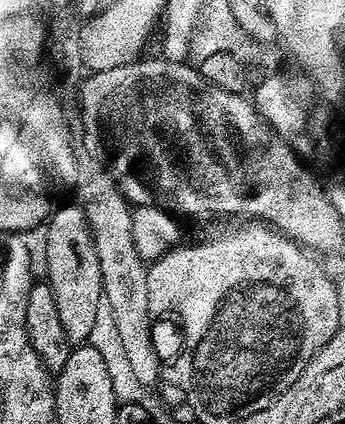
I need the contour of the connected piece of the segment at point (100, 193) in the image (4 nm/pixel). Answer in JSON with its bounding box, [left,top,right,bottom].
[83,169,163,387]

